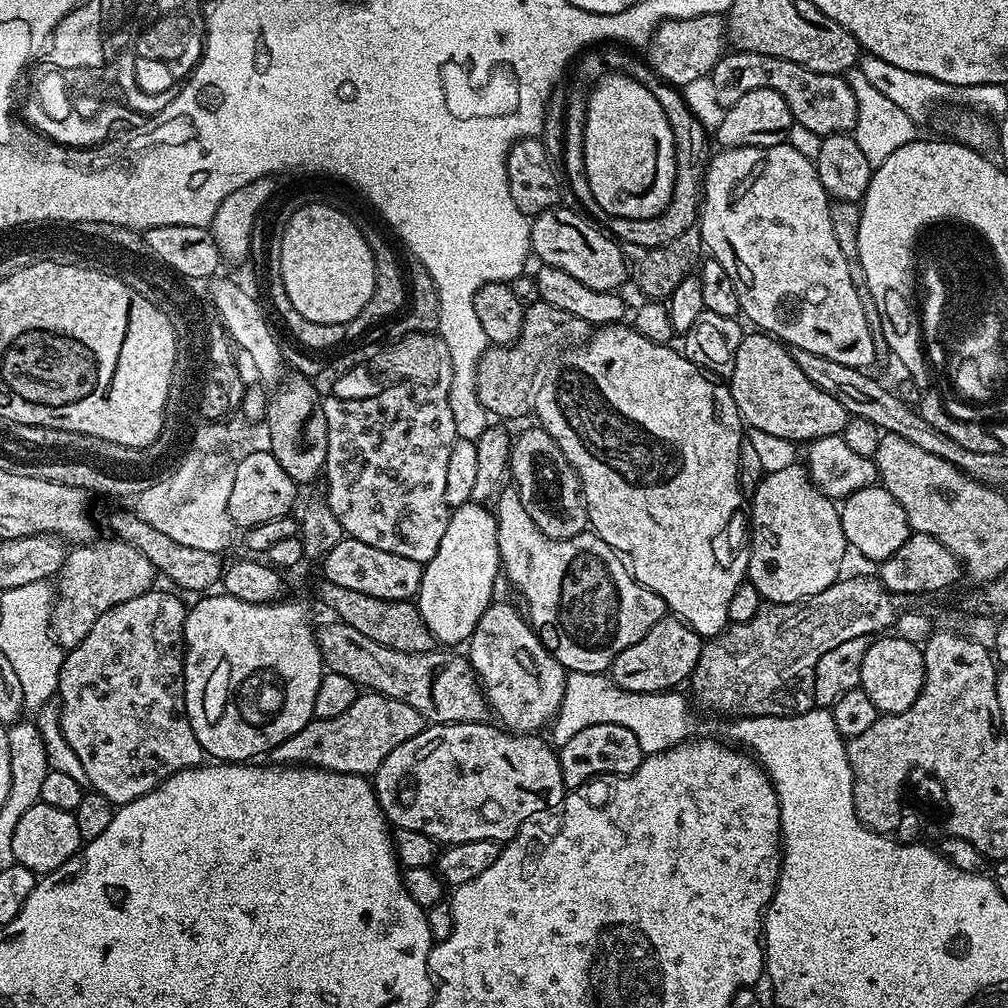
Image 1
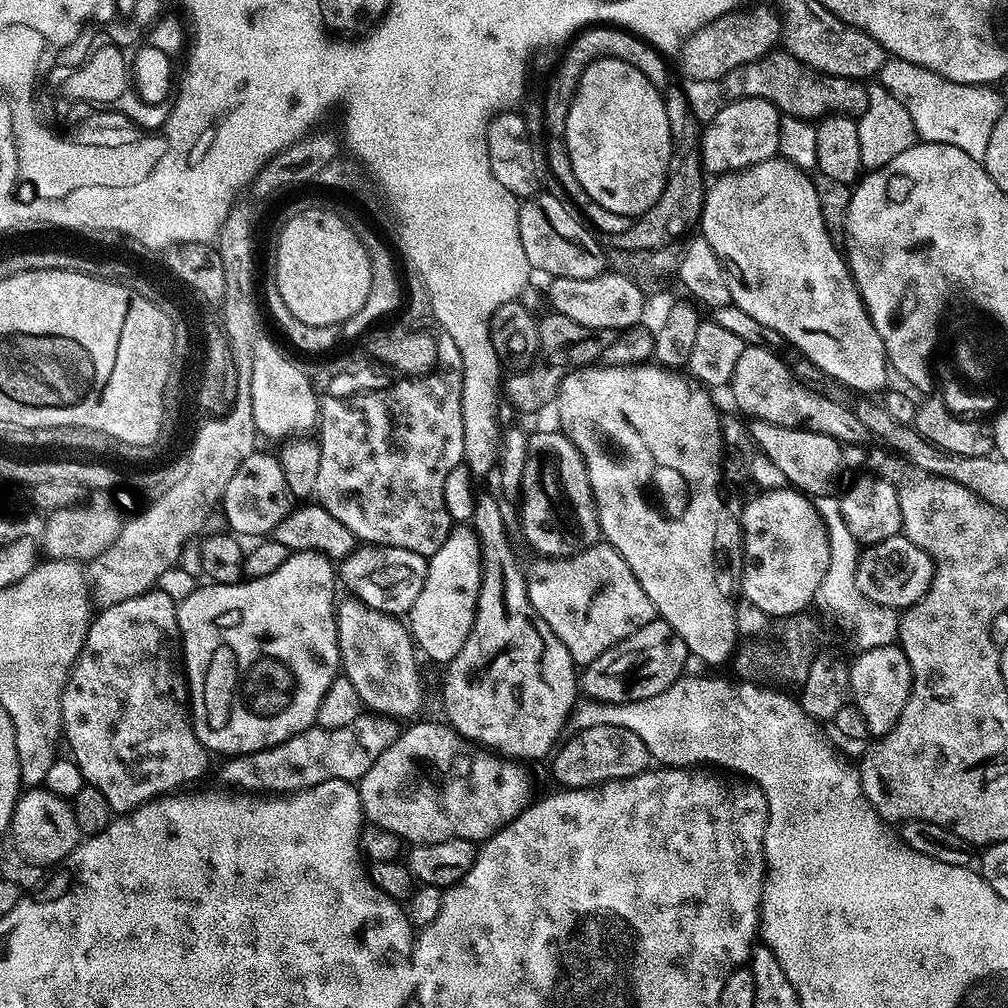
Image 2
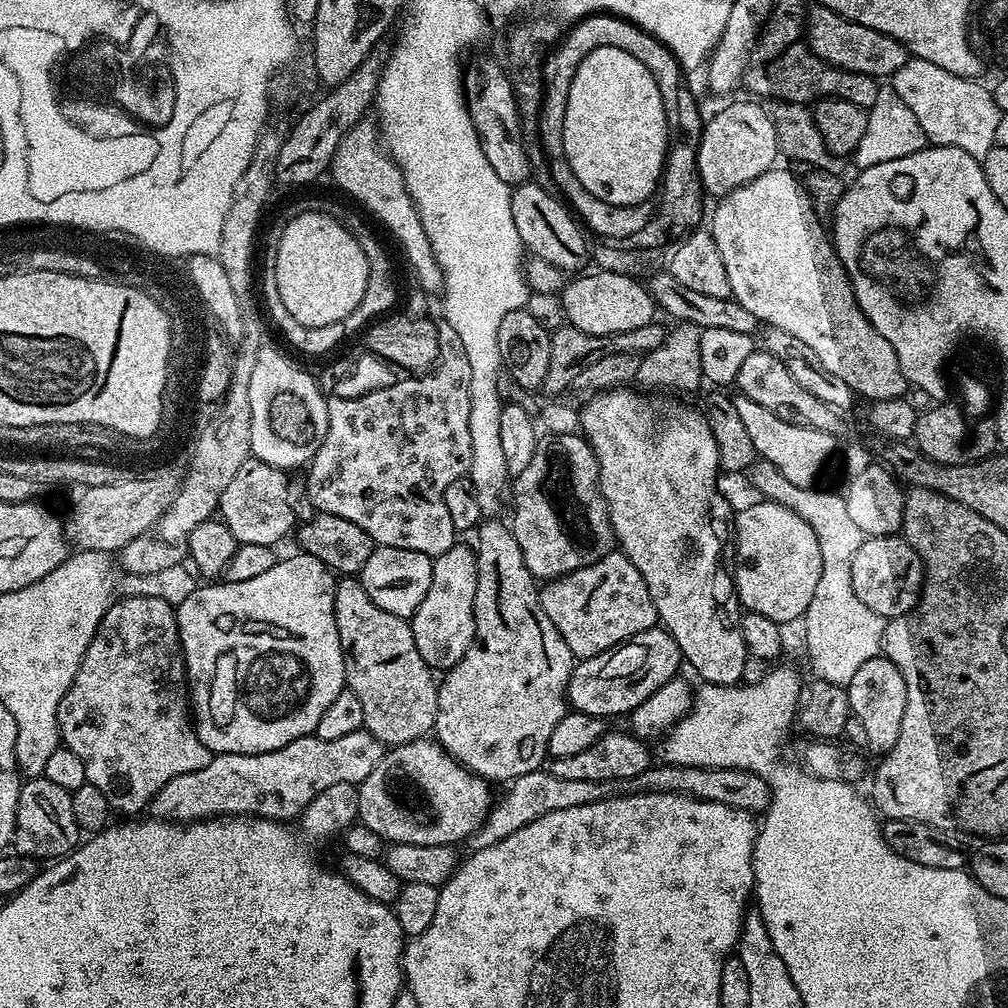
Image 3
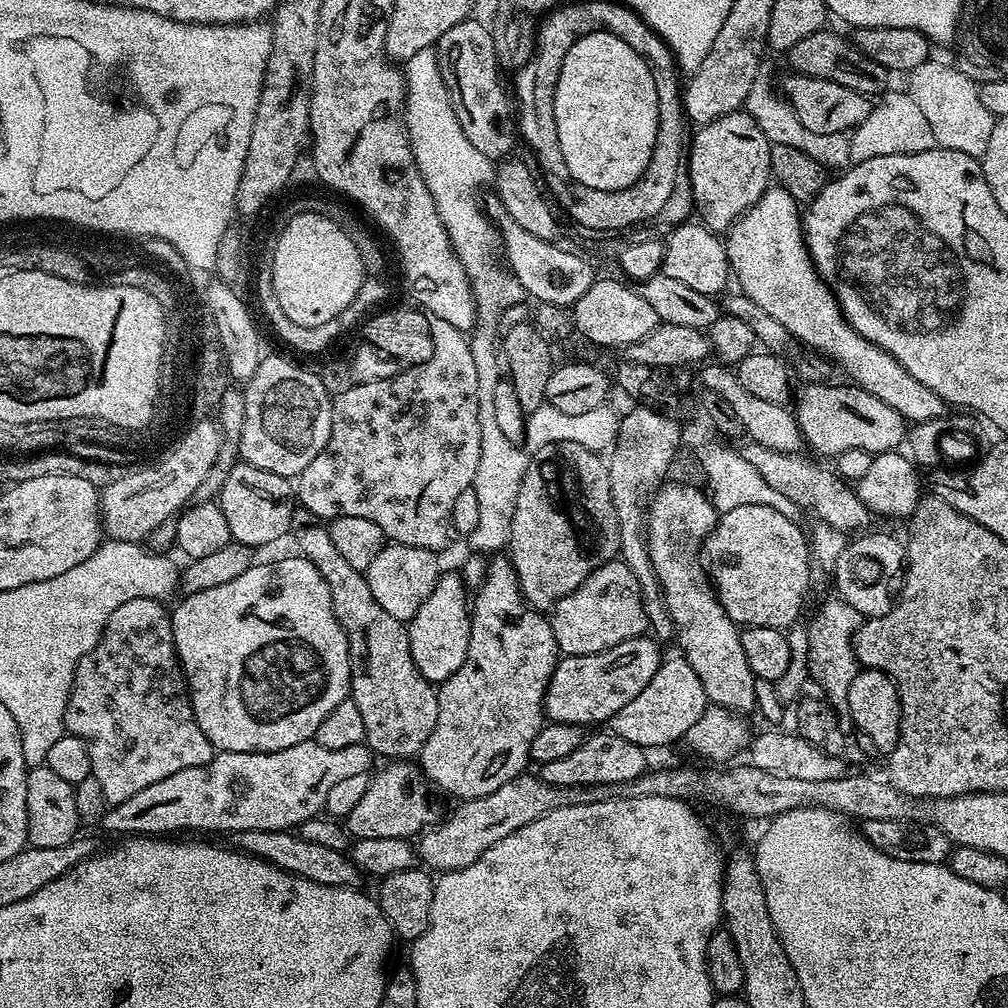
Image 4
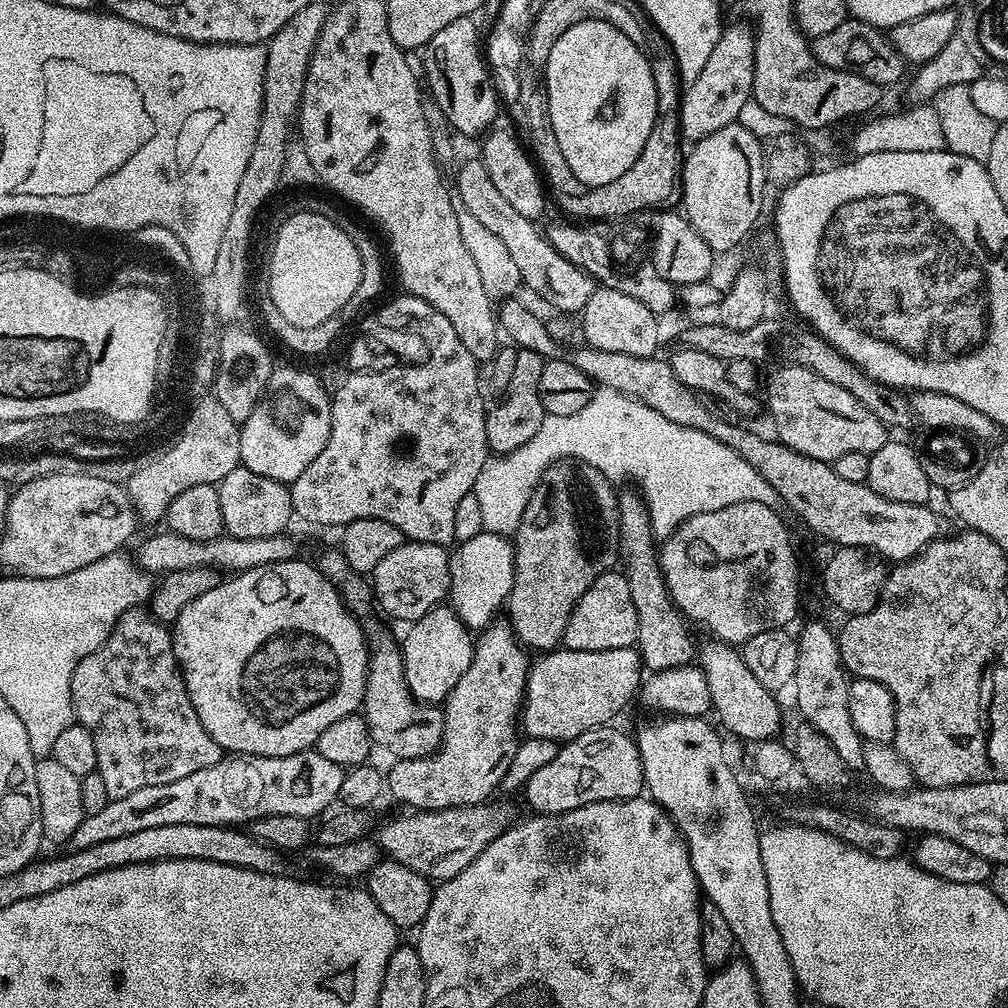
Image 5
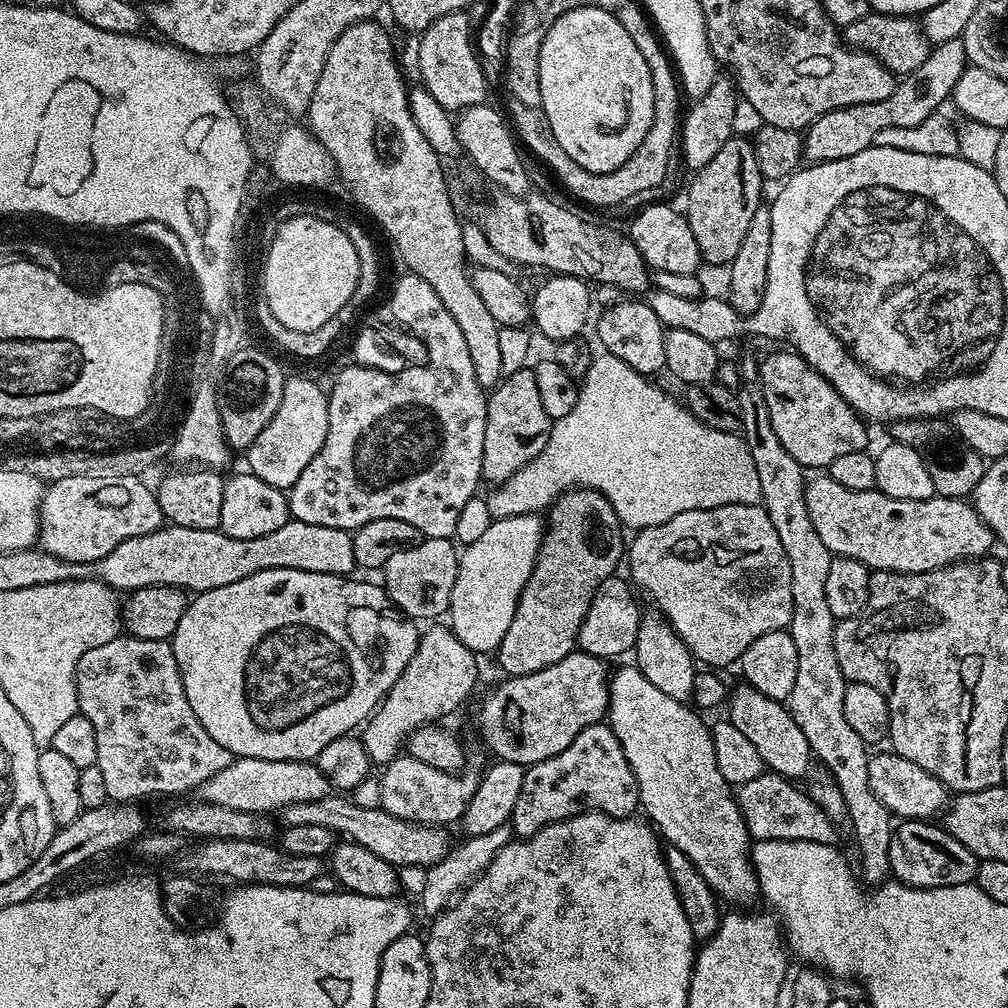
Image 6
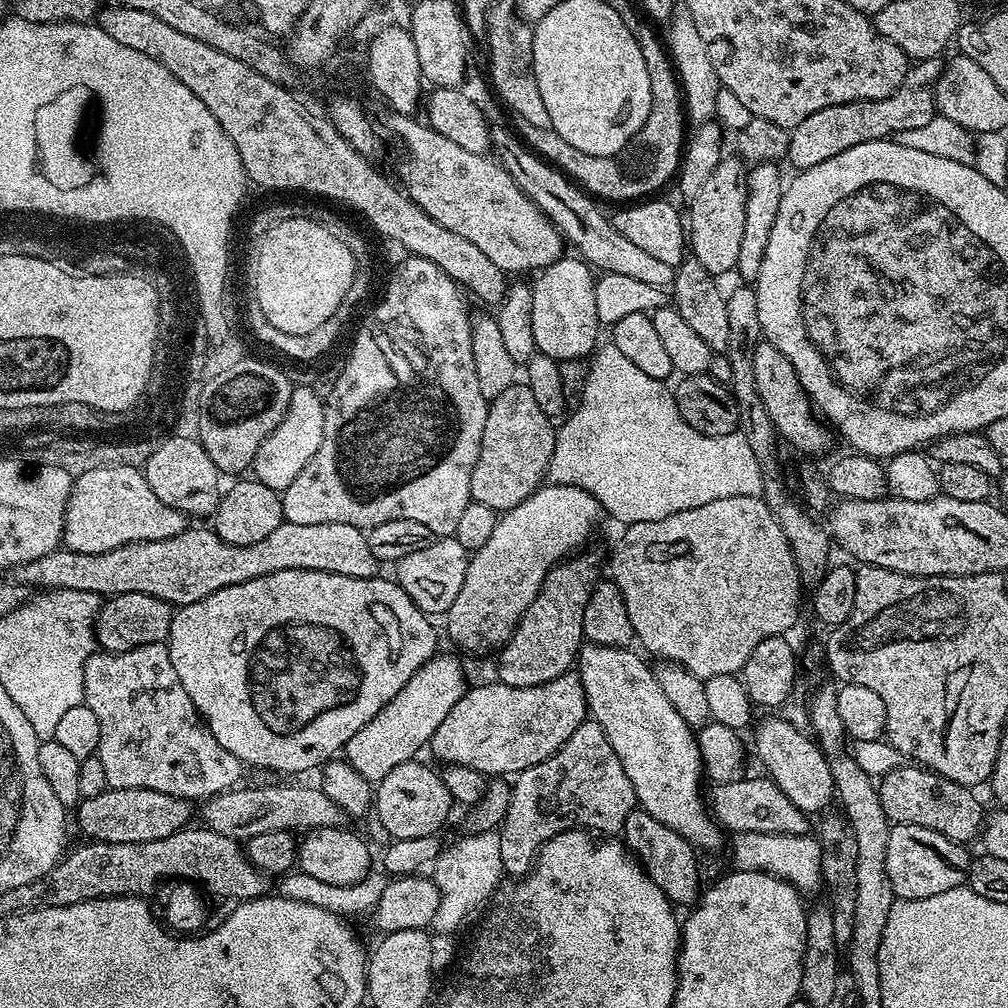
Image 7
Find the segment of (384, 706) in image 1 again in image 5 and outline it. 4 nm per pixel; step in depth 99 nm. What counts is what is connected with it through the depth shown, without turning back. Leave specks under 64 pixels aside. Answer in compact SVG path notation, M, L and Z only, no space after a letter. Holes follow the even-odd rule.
M315 750L285 756L228 754L214 766L197 770L186 778L178 778L178 782L166 782L162 786L142 786L142 790L126 794L126 798L109 800L106 806L102 806L102 810L98 810L98 814L90 814L85 816L82 822L78 822L78 830L74 830L70 844L75 850L86 850L86 846L94 846L97 842L122 838L125 834L135 834L137 830L147 830L149 826L174 826L174 822L194 822L198 826L248 826L253 820L266 818L268 815L315 818L319 812L327 813L333 807L332 803L337 803L344 774L345 769L329 762L327 758L322 758L322 754Z

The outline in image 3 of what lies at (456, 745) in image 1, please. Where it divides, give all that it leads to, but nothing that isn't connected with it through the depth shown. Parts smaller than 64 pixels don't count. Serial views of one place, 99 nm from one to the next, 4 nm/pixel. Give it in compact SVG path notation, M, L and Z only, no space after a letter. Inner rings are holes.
M432 738L406 742L389 747L384 757L366 774L356 794L359 823L365 824L388 844L414 846L459 845L459 840L470 838L482 826L494 803L489 781L463 768L439 742Z

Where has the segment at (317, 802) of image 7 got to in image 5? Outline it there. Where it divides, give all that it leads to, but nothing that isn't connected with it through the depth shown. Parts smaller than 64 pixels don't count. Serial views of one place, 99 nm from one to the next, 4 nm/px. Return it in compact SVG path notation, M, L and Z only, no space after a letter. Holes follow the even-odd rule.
M471 804L465 808L443 808L437 812L413 811L412 816L388 820L374 833L374 839L385 857L410 866L414 874L422 874L430 882L443 882L462 874L494 838L512 827L517 819L512 804Z

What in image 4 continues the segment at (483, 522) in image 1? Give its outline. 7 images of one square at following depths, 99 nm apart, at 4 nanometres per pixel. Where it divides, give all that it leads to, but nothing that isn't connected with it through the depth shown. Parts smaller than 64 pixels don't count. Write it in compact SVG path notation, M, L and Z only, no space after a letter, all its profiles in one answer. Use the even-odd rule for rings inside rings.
M445 571L434 586L430 598L418 606L411 620L406 624L410 638L410 654L414 666L433 684L443 684L466 658L466 650L470 646L470 630L472 614L470 611L470 592L466 587L463 575L459 571Z

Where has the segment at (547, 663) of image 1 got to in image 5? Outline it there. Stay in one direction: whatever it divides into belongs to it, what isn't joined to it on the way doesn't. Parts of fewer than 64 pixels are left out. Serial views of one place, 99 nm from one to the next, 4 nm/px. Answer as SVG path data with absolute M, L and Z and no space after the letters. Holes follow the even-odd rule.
M493 622L479 633L466 674L458 678L454 690L450 690L442 705L444 733L440 749L417 760L393 763L393 768L386 772L387 791L392 791L392 796L398 803L409 804L409 809L426 812L437 812L443 808L465 808L471 804L485 803L491 797L488 795L500 788L518 743L518 717L524 703L530 667L527 655L529 656L529 653L517 640L511 624L507 622Z

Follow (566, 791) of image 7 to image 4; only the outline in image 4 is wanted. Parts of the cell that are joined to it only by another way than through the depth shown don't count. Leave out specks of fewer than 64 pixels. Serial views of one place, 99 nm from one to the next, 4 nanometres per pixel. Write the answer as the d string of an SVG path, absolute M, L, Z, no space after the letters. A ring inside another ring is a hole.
M596 730L589 735L576 750L566 758L539 765L540 779L563 788L585 788L595 784L621 784L638 778L649 767L645 749L620 738L609 730ZM602 731L602 732L600 732Z

